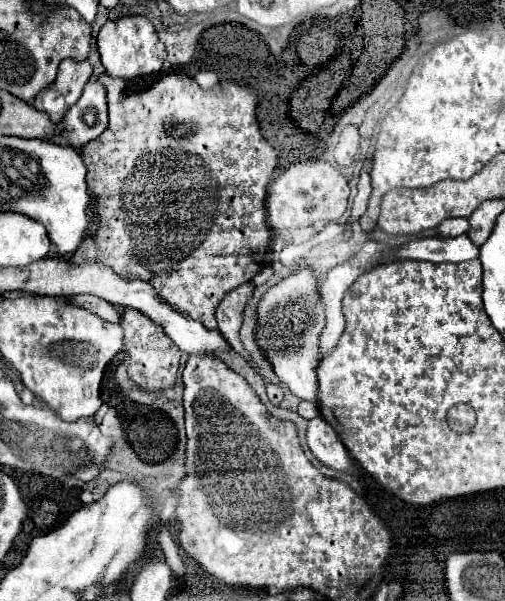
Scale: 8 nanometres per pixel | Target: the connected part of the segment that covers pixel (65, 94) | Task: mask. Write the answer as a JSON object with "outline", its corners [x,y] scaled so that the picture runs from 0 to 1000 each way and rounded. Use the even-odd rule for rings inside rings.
{"outline":[[[149,98],[121,101],[113,131],[69,161],[69,171],[65,171],[69,181],[89,185],[101,195],[101,201],[117,208],[133,181],[149,175],[152,165],[160,161],[164,145],[176,135],[180,121],[184,121],[184,111],[172,98],[168,101],[149,101]]]}

